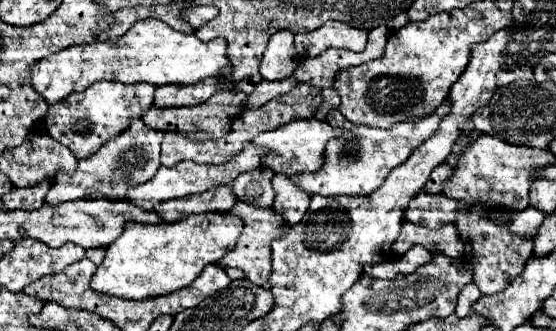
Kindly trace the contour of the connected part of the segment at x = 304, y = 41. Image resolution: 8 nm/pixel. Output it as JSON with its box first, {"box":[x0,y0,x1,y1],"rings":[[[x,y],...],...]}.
{"box":[296,21,368,57],"rings":[[[328,21],[320,29],[296,35],[296,49],[302,57],[316,57],[330,47],[362,51],[366,47],[368,33],[364,29],[352,29],[352,25]]]}

